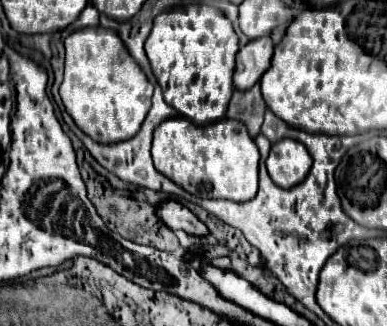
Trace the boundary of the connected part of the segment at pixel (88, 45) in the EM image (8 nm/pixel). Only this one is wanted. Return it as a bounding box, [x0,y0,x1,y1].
[59,26,153,144]

